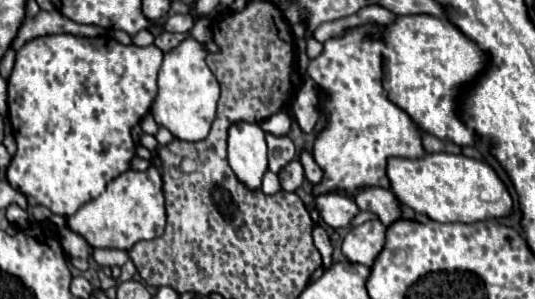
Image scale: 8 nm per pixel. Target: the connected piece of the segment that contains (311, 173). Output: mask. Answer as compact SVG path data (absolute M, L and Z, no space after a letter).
M302 148L302 150L300 150L298 160L300 160L302 168L304 168L304 176L306 176L312 184L318 184L318 182L322 180L322 170L320 170L320 166L316 164L314 156L312 156L306 148Z

